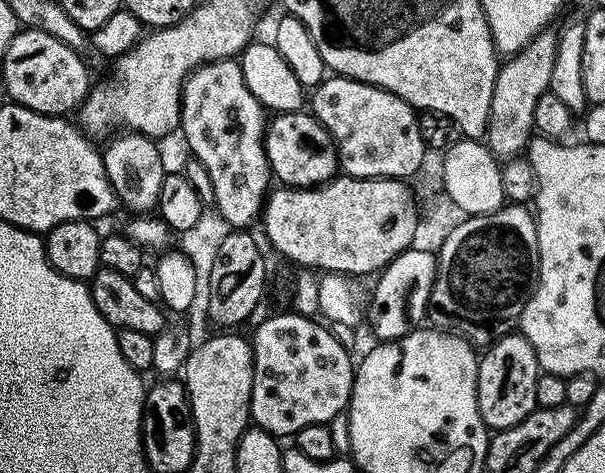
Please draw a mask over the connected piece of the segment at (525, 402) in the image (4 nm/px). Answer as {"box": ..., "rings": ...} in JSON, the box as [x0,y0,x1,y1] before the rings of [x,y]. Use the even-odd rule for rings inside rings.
{"box":[477,332,540,432],"rings":[[[508,332],[486,347],[479,358],[479,371],[477,372],[477,408],[481,412],[484,424],[495,432],[513,428],[513,424],[521,424],[525,416],[529,416],[537,409],[535,401],[540,373],[539,361],[533,352],[533,344],[529,344],[529,340],[525,340],[518,332]]]}

